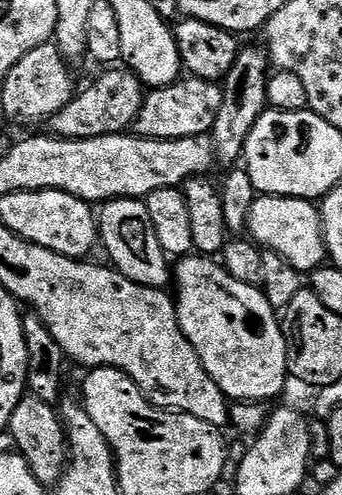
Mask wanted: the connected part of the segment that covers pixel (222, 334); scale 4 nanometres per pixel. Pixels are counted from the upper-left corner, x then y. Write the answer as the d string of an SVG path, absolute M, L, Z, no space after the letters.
M209 256L178 259L173 266L174 286L175 315L179 317L181 332L223 394L235 402L267 402L269 398L275 397L289 380L288 350L280 317L262 289L234 280L222 263Z

